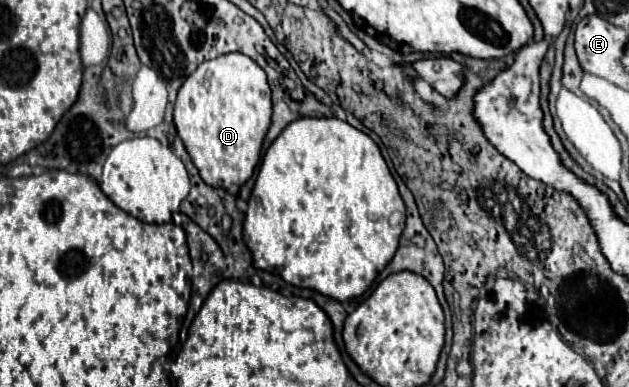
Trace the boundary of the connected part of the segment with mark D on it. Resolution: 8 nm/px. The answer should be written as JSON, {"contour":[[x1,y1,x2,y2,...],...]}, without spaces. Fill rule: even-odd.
{"contour":[[227,53,217,59,201,63,181,85,175,101,173,121,177,133,191,155,201,179,211,187,229,189,231,185,243,185,255,171,261,155,261,143,271,123,271,89,267,85,265,71,243,53]]}

